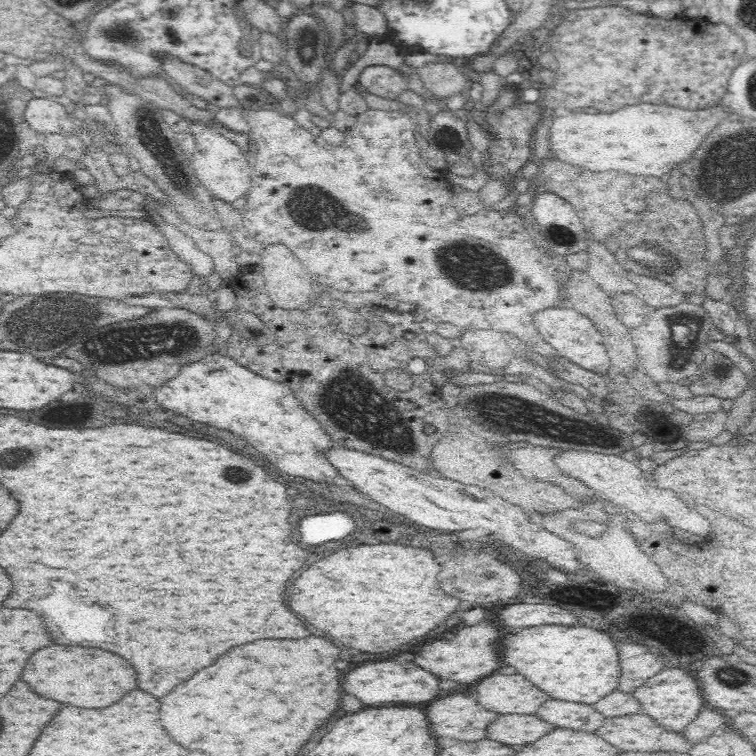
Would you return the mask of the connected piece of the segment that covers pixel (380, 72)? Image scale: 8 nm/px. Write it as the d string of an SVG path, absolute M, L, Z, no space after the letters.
M386 65L365 67L360 74L359 82L369 93L377 96L394 94L394 97L397 98L408 90L408 82L402 79L398 69Z

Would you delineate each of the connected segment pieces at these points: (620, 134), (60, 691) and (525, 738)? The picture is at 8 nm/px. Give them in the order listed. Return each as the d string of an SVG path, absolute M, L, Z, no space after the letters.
M638 104L634 116L630 108L610 114L572 112L552 118L548 132L548 152L564 164L586 168L592 172L618 170L628 174L662 174L682 158L688 158L706 132L726 114L722 106L706 110L682 110L662 104Z
M44 646L38 648L26 662L22 682L38 694L40 698L50 698L56 702L72 704L78 708L100 708L112 704L126 690L134 688L132 666L118 658L116 654L104 652L100 648L80 648L80 646Z
M504 714L486 726L486 738L515 747L512 744L532 742L548 730L552 730L552 726L534 714Z

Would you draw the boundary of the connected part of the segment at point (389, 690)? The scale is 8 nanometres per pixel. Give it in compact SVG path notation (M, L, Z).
M366 662L362 666L350 668L342 674L340 688L344 694L358 698L366 706L386 704L386 702L426 702L438 696L438 678L418 670L414 664L394 664L394 662Z

